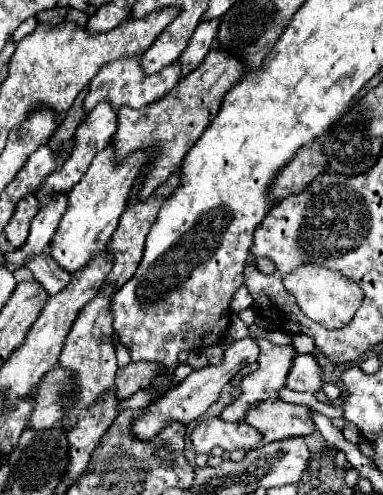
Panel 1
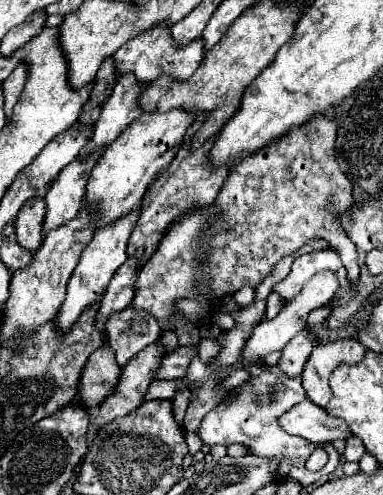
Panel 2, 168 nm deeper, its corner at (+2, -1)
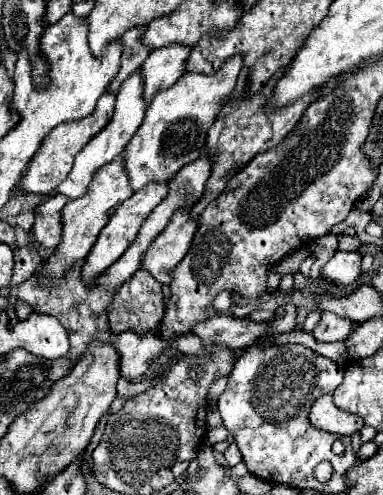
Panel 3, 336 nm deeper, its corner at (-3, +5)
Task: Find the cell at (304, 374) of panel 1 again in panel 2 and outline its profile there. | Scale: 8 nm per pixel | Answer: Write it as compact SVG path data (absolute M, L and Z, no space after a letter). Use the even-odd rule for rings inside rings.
M337 340L331 344L315 346L301 374L307 398L317 406L325 408L325 404L331 400L329 374L343 362L359 364L363 360L363 354L365 348L357 340Z

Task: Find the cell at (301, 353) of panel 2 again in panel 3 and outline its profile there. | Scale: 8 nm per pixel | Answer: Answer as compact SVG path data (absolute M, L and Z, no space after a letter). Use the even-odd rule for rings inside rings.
M324 312L320 324L314 330L316 340L320 342L338 342L338 340L346 340L348 332L352 332L356 324L352 324L352 320L344 320L342 316L336 316L332 312Z

